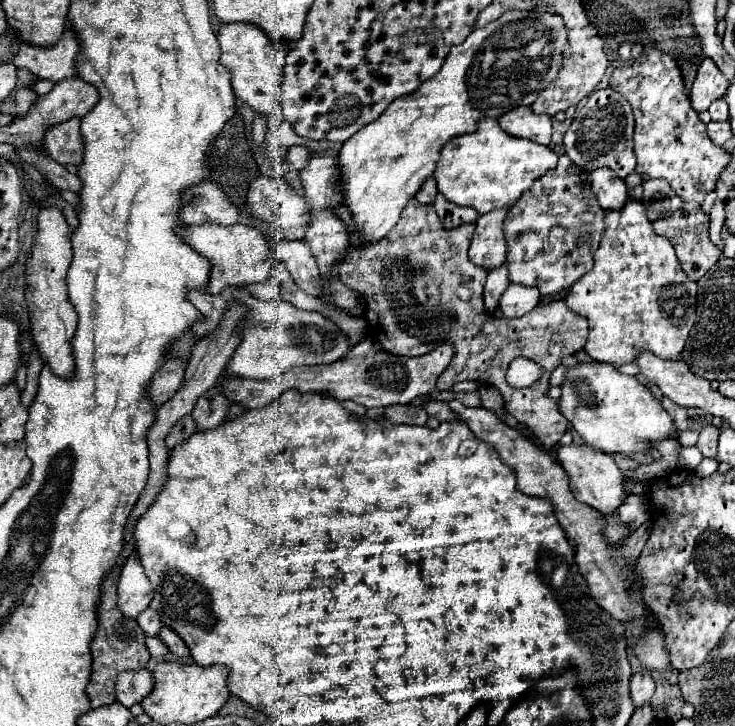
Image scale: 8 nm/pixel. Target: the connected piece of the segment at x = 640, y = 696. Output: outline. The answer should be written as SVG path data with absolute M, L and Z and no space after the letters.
M636 672L632 676L632 682L630 682L630 694L632 694L634 704L642 706L644 702L650 702L654 688L656 688L654 678L648 672Z

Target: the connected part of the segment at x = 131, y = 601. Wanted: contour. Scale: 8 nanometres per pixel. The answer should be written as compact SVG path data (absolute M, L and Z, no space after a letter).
M132 554L120 574L118 582L118 604L124 616L136 618L144 608L148 608L152 600L152 588L150 580L140 564L140 558Z

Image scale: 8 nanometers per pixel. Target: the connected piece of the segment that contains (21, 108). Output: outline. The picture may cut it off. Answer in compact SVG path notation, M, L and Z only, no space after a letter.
M16 90L16 92L14 92L14 98L16 98L18 116L22 116L22 114L28 112L28 108L34 104L34 100L38 98L38 94L36 94L34 90Z

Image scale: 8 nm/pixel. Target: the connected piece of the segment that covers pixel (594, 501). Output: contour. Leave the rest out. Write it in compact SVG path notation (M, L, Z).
M570 444L570 446L558 448L558 460L560 460L562 468L570 476L570 488L572 488L572 494L576 496L576 500L592 506L594 510L598 510L604 516L614 514L620 508L620 504L626 498L624 474L616 466L616 462L614 462L614 458L610 454L598 452L598 450L590 448L588 444L580 444L580 446Z

